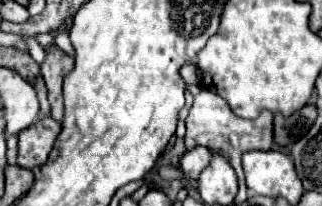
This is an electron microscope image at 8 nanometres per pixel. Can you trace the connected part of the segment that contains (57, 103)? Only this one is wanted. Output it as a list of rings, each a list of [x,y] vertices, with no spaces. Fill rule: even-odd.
[[[55,44],[47,46],[45,52],[47,52],[47,60],[41,64],[41,74],[49,90],[51,116],[57,122],[61,122],[63,120],[63,78],[67,72],[73,70],[73,60],[65,56]]]

